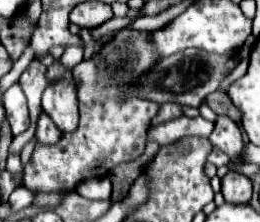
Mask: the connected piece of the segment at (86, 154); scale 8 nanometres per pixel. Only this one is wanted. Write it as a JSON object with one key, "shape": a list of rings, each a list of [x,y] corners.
{"shape":[[[119,31],[89,59],[75,65],[79,127],[69,135],[61,133],[61,139],[53,147],[37,143],[31,161],[25,165],[23,185],[31,191],[67,191],[75,189],[83,179],[107,177],[115,165],[139,159],[145,151],[147,131],[159,113],[159,105],[133,95],[123,97],[123,91],[133,87],[155,61],[161,61],[161,55],[153,51],[151,31]]]}

